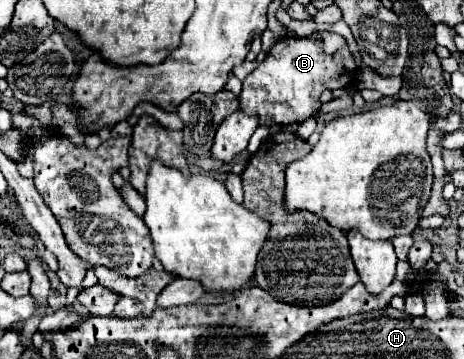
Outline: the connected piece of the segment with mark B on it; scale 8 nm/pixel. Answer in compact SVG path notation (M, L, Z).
M284 37L280 39L270 53L266 55L266 59L260 63L260 67L256 67L246 79L244 79L244 87L240 93L240 109L244 113L250 115L258 115L258 121L262 127L270 127L274 123L278 125L290 125L290 123L302 123L310 117L314 117L320 109L320 95L324 89L344 89L350 87L354 83L358 65L354 61L354 55L350 53L348 45L340 51L336 51L334 55L324 53L320 41L316 37L310 39L294 39L294 37Z

